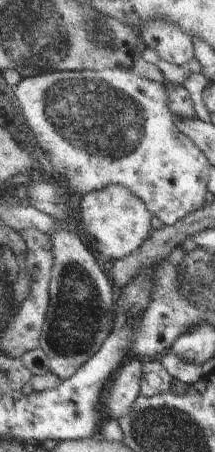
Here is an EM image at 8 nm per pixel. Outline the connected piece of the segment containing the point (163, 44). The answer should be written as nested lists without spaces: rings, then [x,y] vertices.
[[[152,19],[142,31],[144,43],[148,48],[154,49],[161,60],[185,68],[187,63],[196,59],[192,37],[172,21]]]

